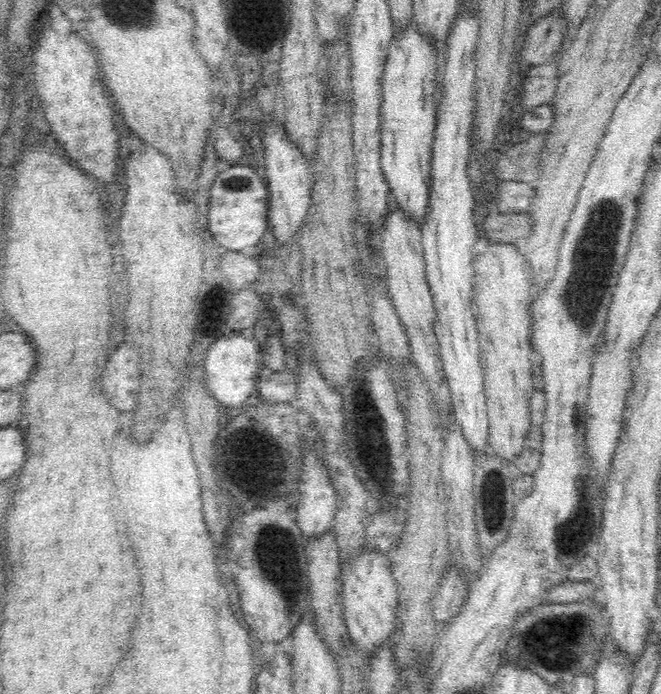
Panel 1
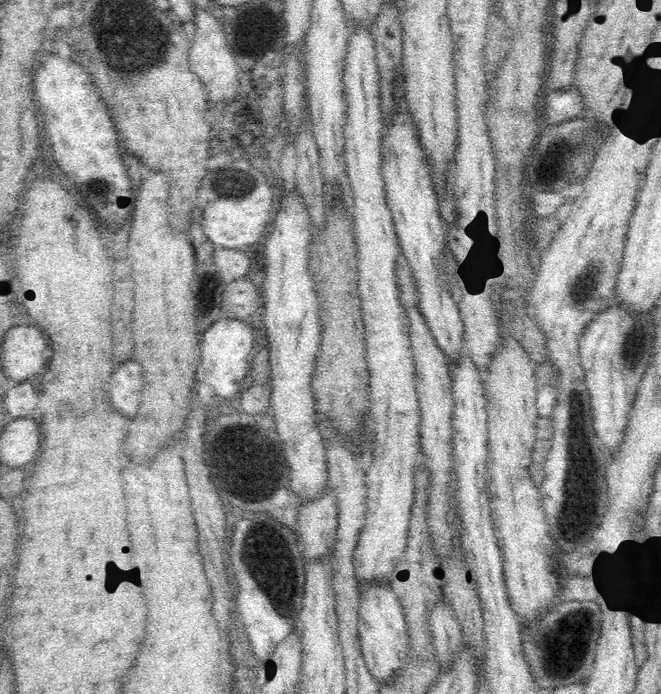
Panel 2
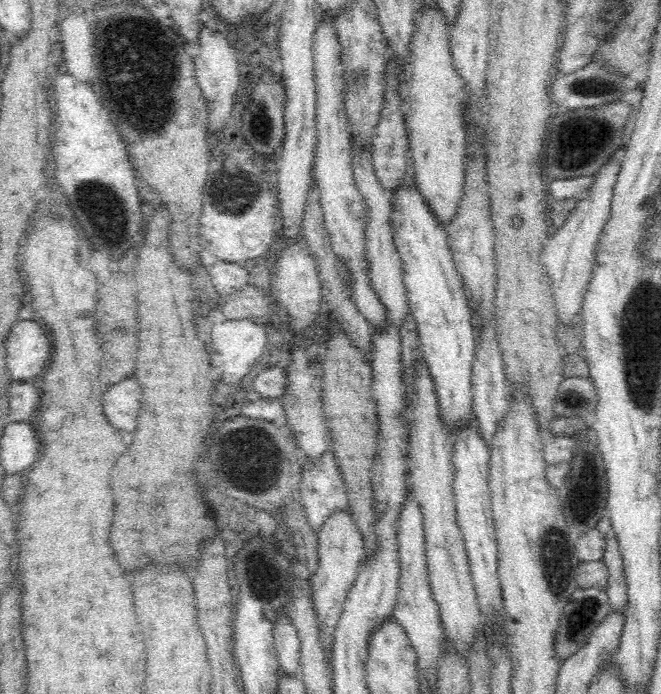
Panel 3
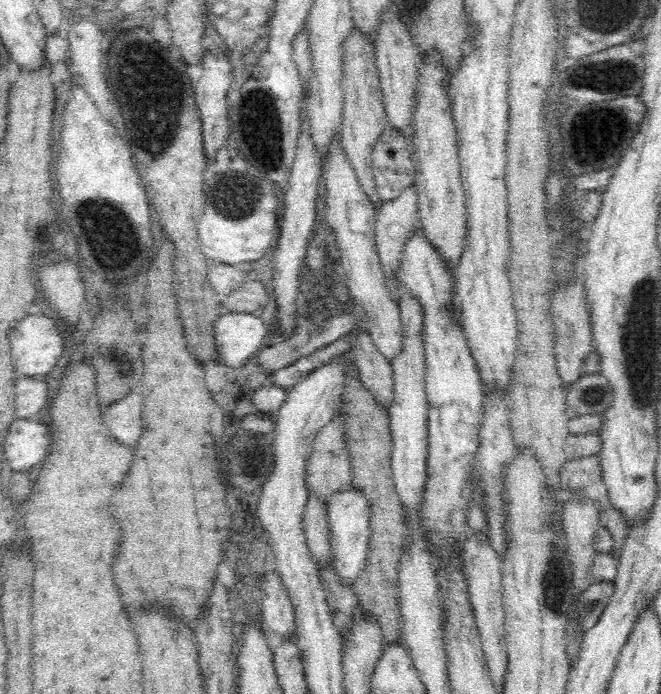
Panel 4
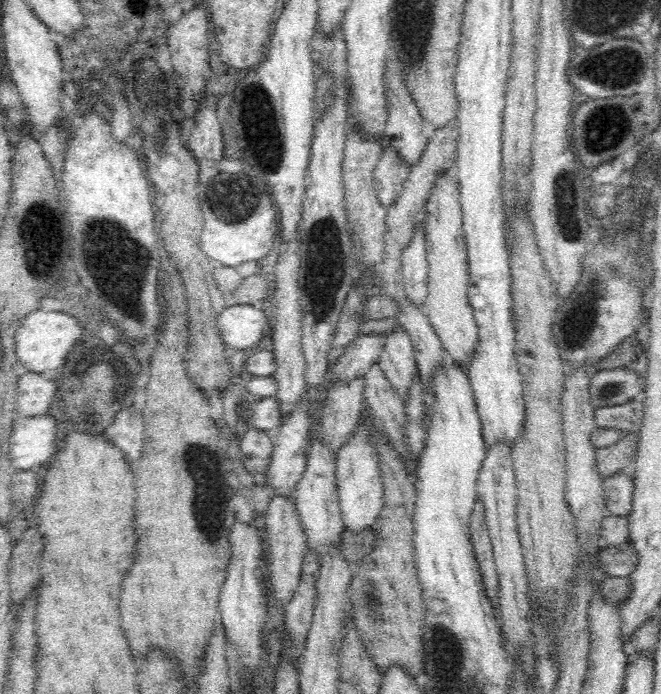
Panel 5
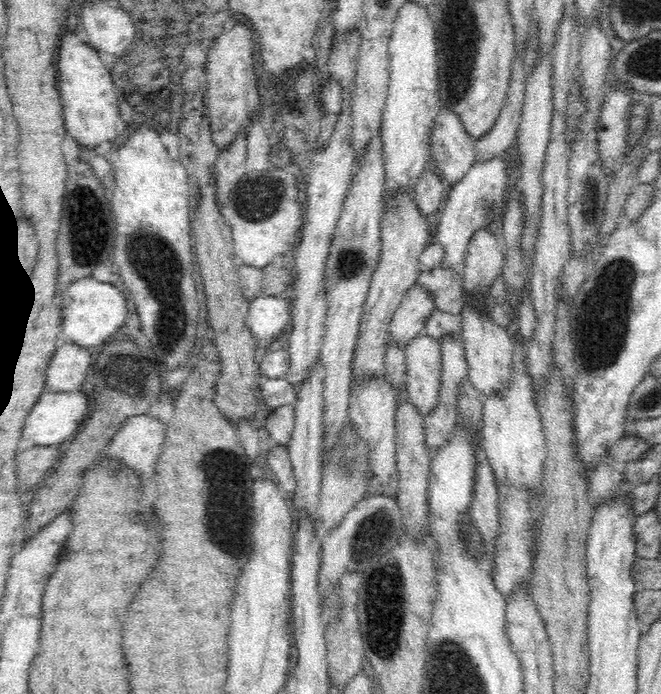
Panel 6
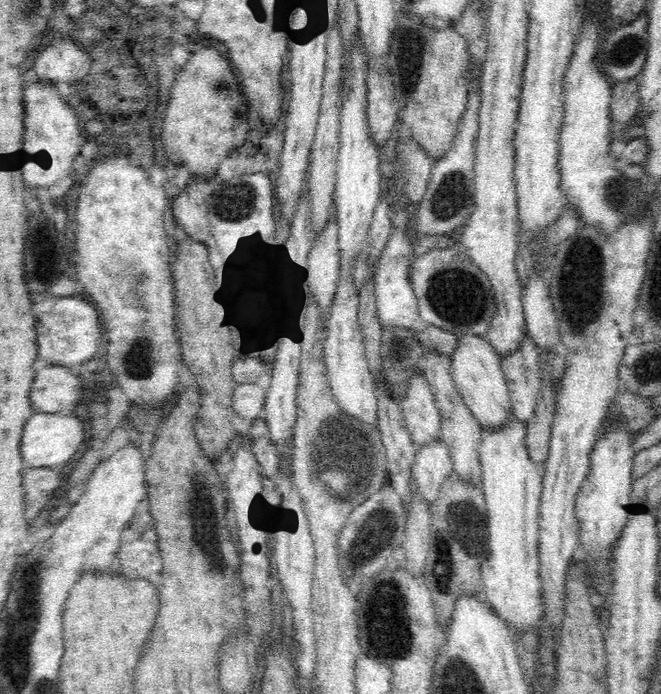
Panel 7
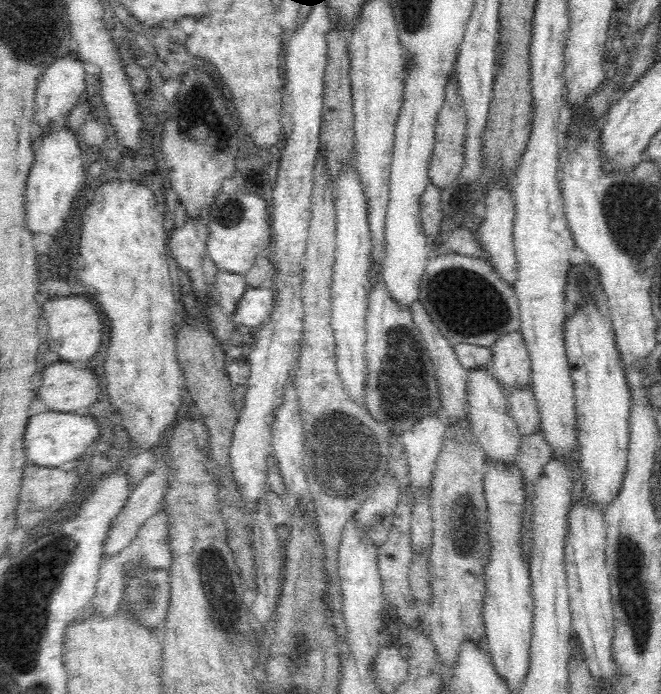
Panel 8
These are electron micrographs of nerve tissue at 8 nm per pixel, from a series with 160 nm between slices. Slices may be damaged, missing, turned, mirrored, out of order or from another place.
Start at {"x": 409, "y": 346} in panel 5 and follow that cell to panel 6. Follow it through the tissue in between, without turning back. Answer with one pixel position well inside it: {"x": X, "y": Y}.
{"x": 424, "y": 371}

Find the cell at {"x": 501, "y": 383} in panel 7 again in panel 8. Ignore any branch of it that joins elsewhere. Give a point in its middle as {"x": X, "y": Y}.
{"x": 488, "y": 411}

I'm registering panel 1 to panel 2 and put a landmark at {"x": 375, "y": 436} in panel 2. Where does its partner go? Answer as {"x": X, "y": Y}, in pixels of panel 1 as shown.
{"x": 386, "y": 446}

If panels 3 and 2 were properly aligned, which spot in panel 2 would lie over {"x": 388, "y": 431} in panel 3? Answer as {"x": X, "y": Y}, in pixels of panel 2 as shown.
{"x": 393, "y": 428}

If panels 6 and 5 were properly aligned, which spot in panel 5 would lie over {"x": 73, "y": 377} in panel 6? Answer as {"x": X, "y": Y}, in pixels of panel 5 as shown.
{"x": 47, "y": 400}

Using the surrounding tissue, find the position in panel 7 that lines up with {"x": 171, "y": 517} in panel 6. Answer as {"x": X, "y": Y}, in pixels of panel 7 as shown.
{"x": 158, "y": 530}

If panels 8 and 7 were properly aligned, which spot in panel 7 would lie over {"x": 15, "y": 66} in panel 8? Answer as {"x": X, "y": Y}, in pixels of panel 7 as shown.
{"x": 10, "y": 66}

